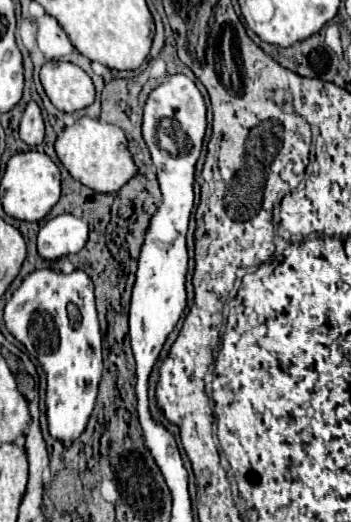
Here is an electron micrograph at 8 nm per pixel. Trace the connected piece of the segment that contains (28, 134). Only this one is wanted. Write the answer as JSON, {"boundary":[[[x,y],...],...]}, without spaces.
{"boundary":[[[28,102],[20,120],[20,138],[30,148],[36,148],[44,140],[44,120],[36,102]]]}

